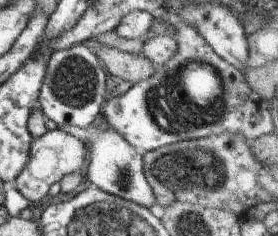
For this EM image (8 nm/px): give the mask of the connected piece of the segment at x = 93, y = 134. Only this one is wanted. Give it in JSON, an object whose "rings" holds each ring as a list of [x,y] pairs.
{"rings":[[[98,118],[96,122],[85,128],[65,124],[58,126],[57,130],[65,131],[65,133],[69,133],[85,143],[90,161],[86,161],[84,174],[85,179],[90,181],[93,186],[106,193],[147,207],[149,210],[156,205],[157,199],[155,199],[153,189],[145,177],[143,154],[135,149],[131,143],[127,143],[123,137],[120,137],[113,127],[109,127],[106,122],[102,121],[102,118]]]}

